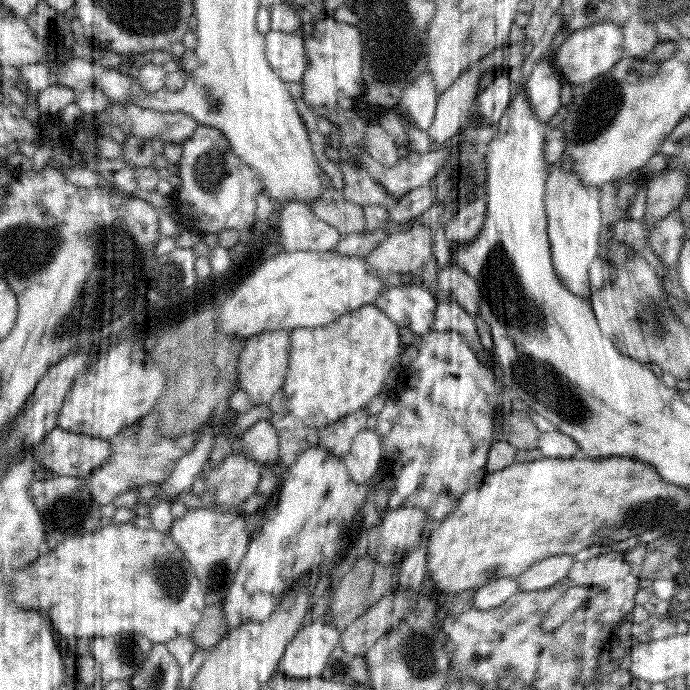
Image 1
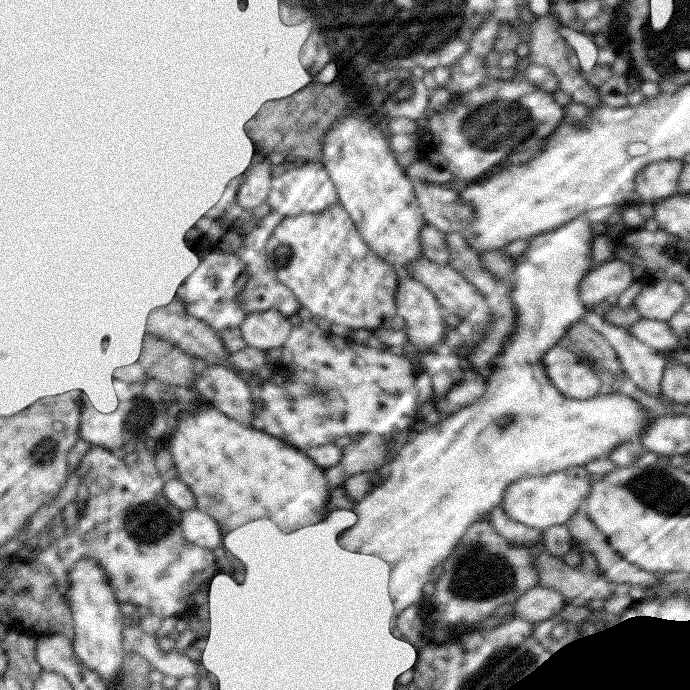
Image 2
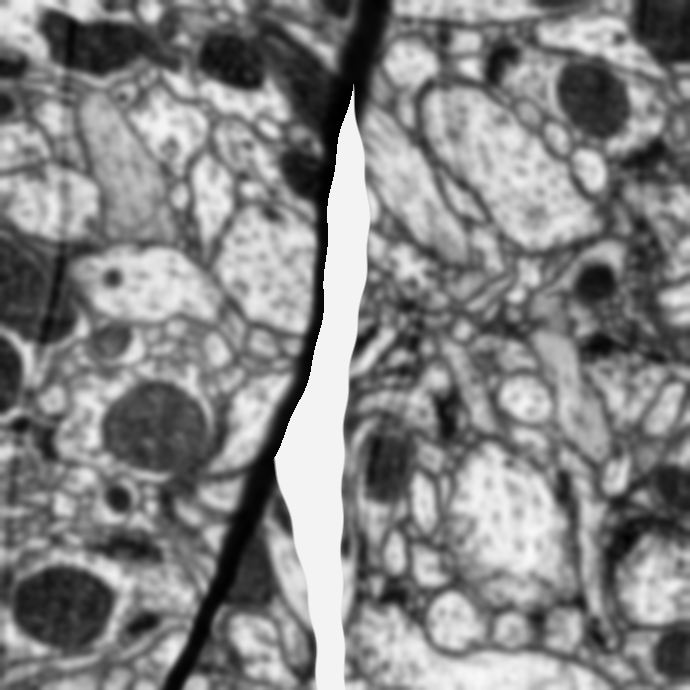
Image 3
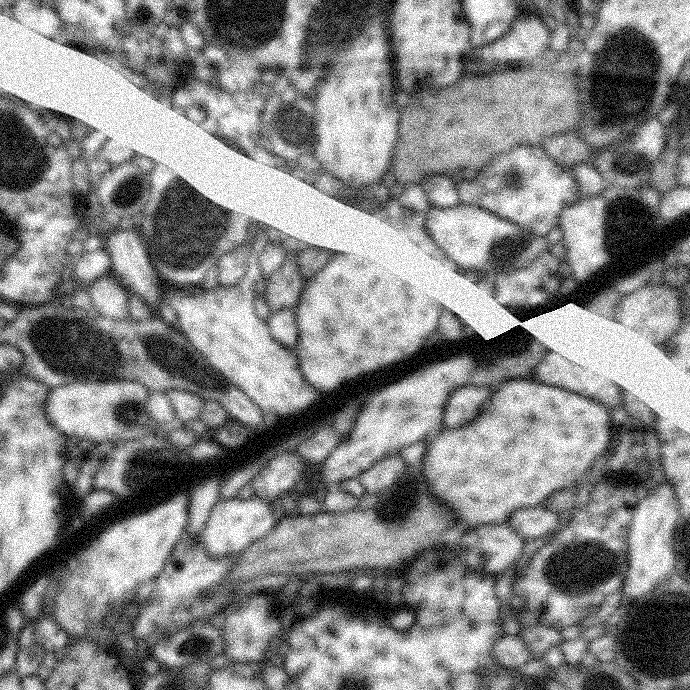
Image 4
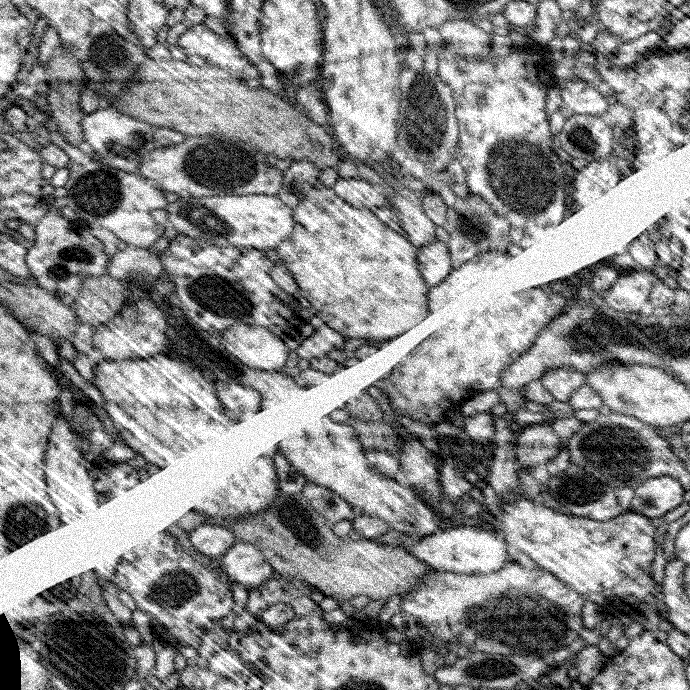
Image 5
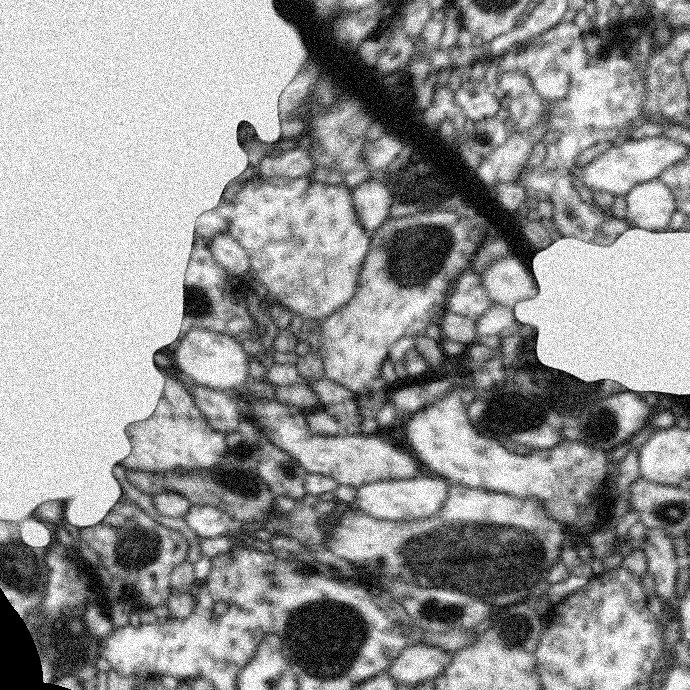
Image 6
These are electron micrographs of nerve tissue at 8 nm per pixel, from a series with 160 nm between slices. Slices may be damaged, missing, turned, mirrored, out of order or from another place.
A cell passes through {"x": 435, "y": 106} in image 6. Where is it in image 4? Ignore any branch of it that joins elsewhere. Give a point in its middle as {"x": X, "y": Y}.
{"x": 118, "y": 149}

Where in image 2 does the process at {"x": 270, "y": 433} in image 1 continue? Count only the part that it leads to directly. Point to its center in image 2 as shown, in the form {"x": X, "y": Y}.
{"x": 257, "y": 186}

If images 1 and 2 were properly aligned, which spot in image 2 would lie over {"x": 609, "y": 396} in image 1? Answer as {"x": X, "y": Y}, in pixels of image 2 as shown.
{"x": 418, "y": 526}

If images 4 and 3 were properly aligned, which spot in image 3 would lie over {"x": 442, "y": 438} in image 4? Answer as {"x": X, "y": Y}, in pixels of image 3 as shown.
{"x": 496, "y": 223}

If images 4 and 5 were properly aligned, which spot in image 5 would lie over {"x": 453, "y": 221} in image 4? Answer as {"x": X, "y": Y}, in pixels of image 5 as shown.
{"x": 283, "y": 206}

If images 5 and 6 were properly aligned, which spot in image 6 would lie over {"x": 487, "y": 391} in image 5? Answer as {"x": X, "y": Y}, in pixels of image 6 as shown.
{"x": 412, "y": 330}

